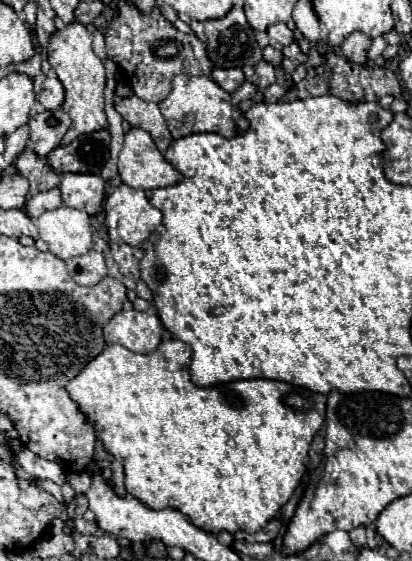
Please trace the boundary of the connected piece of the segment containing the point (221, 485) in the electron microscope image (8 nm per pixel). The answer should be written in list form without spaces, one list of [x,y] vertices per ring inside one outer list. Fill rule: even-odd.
[[[163,340],[151,354],[135,354],[109,344],[93,358],[65,390],[93,424],[97,440],[123,464],[125,490],[153,510],[173,508],[205,532],[257,532],[291,498],[307,472],[309,444],[321,430],[323,418],[315,406],[315,392],[279,380],[235,380],[201,388],[189,378],[191,350],[181,340]]]

